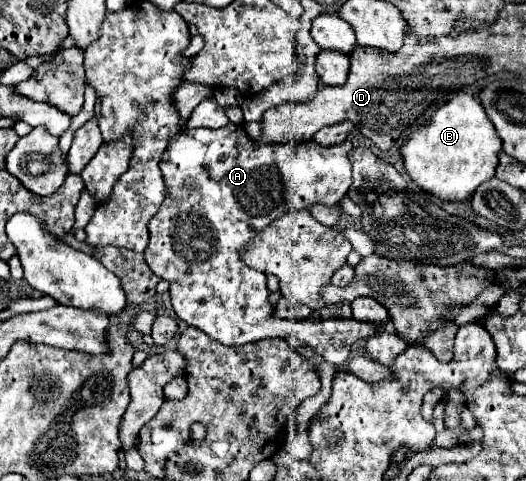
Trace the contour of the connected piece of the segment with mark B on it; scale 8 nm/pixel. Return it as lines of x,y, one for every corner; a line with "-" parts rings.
458,95
444,103
400,149
410,179
430,195
452,203
468,201
484,181
494,177
500,151
500,137
492,121
484,115
480,101
470,95

